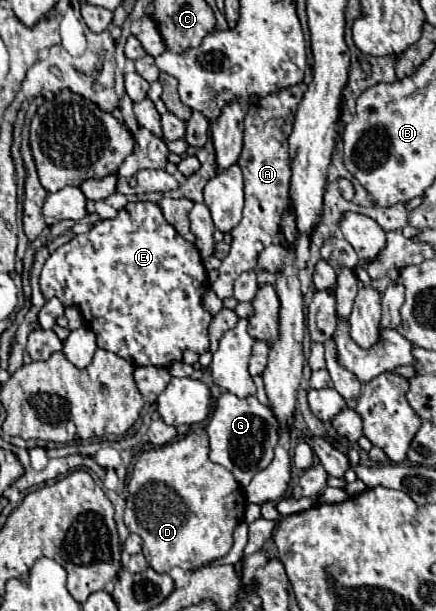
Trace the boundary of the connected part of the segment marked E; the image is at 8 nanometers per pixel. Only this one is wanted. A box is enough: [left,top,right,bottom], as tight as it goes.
[39,203,213,367]

